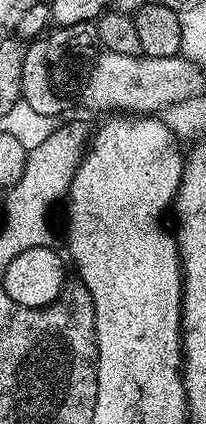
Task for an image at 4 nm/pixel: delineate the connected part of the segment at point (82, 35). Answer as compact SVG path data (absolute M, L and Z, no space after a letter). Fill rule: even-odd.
M93 22L54 27L39 35L26 47L21 102L27 103L38 115L60 114L66 107L66 99L62 96L62 74L66 66L78 63L81 59L93 60L99 51L98 28Z

